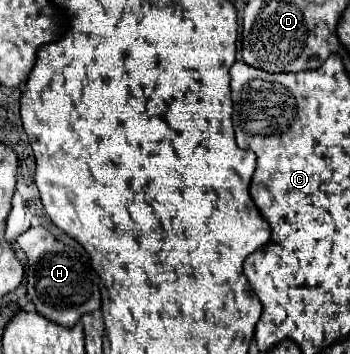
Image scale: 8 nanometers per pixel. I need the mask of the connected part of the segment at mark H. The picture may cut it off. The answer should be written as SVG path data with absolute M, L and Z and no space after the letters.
M42 226L30 228L18 236L18 246L26 252L28 258L28 296L44 318L72 328L84 314L100 310L100 276L92 268L90 256L82 246L62 244Z

